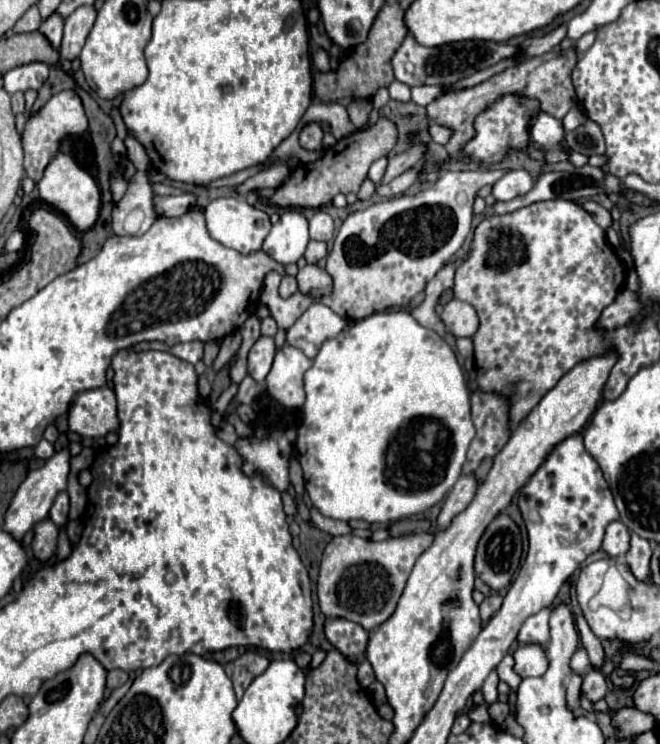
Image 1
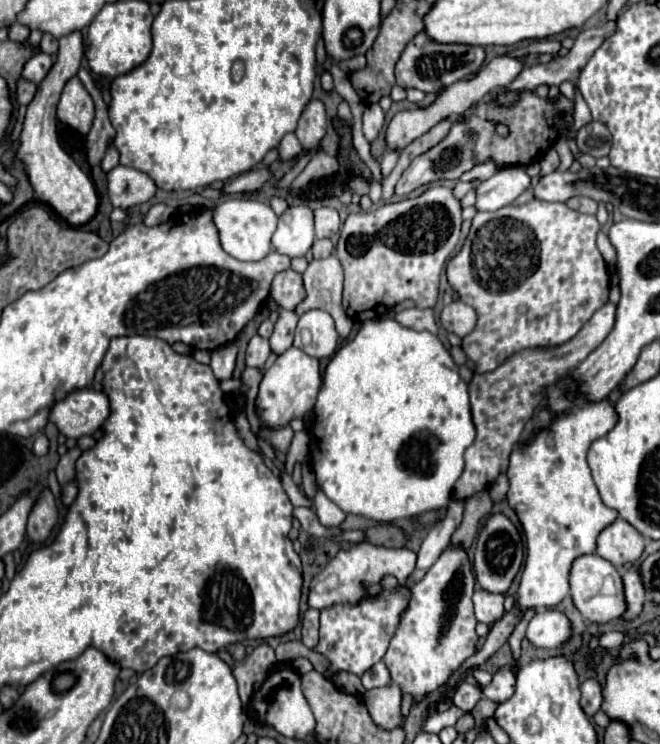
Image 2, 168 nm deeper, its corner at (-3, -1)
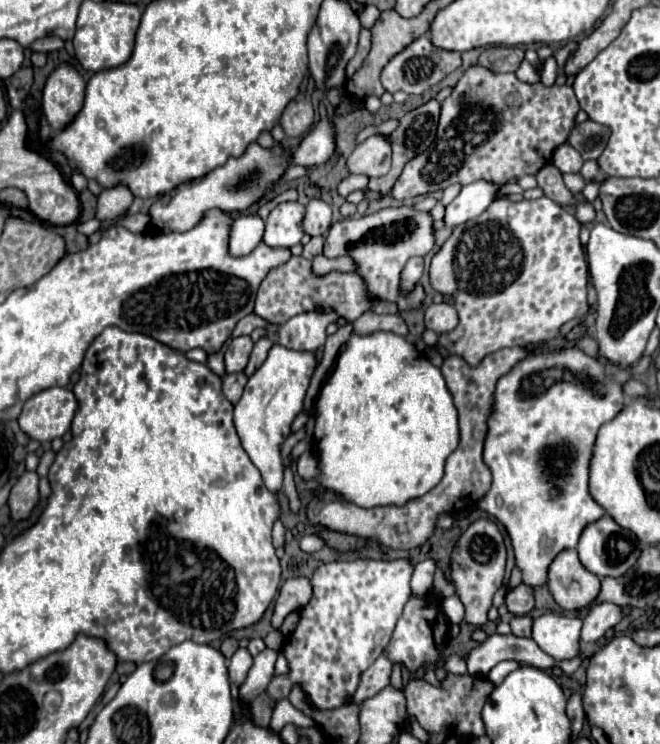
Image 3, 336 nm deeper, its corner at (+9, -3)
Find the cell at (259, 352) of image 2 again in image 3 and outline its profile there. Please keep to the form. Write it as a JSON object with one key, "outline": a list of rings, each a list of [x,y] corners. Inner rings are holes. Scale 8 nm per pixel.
{"outline":[[[238,336],[232,338],[232,342],[228,344],[226,352],[224,352],[224,368],[226,374],[234,374],[234,372],[242,372],[244,366],[248,364],[248,356],[252,352],[252,340],[250,336]]]}

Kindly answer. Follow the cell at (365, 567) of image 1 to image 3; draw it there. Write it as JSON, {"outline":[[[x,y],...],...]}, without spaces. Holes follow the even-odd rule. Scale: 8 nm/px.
{"outline":[[[292,578],[292,580],[286,580],[278,592],[278,598],[276,598],[276,604],[274,604],[274,614],[272,614],[272,626],[278,628],[282,626],[282,620],[298,610],[298,608],[304,608],[310,600],[310,580],[308,578]]]}

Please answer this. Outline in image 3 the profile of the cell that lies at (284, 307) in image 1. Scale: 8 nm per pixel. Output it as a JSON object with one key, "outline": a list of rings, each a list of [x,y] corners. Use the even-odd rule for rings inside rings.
{"outline":[[[262,338],[262,340],[258,340],[256,344],[254,344],[254,350],[252,350],[252,354],[250,354],[250,360],[248,360],[248,366],[244,368],[244,374],[246,376],[252,376],[260,366],[262,366],[262,362],[266,360],[266,356],[268,356],[268,350],[272,348],[272,340],[270,338]]]}

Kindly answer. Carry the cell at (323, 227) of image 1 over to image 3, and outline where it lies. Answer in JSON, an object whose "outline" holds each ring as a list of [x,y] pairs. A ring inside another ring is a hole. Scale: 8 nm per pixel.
{"outline":[[[312,198],[306,206],[306,218],[304,218],[304,232],[310,236],[326,236],[328,228],[332,224],[332,210],[324,200]]]}

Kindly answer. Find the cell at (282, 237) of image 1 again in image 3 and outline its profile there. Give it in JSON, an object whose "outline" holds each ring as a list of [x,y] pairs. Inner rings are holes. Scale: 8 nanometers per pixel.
{"outline":[[[282,202],[272,208],[266,218],[266,234],[264,242],[274,248],[292,248],[304,236],[302,220],[306,208],[300,202]]]}

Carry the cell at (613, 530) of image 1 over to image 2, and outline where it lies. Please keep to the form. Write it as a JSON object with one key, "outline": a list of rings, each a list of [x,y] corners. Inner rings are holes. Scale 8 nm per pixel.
{"outline":[[[622,518],[606,526],[598,536],[598,554],[614,566],[634,564],[644,550],[644,538]]]}

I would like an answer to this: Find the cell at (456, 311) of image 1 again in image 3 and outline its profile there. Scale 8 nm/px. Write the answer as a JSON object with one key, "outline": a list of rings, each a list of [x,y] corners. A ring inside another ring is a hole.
{"outline":[[[430,304],[426,308],[426,314],[424,314],[424,320],[426,320],[426,328],[434,330],[436,334],[444,334],[444,332],[450,332],[458,326],[458,314],[456,314],[456,308],[452,304]]]}

